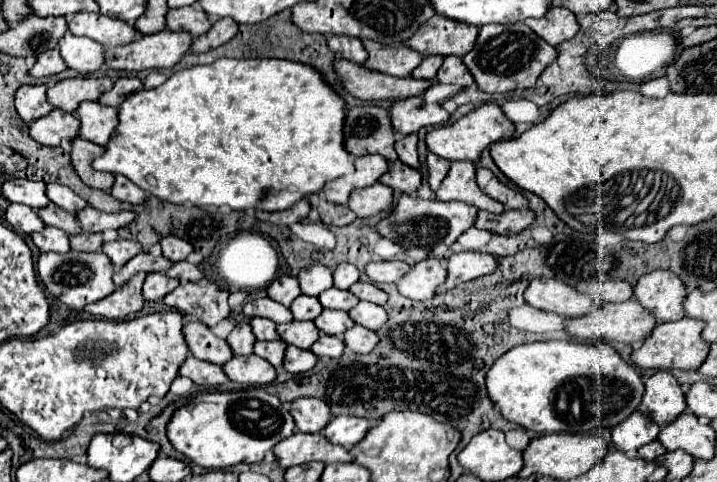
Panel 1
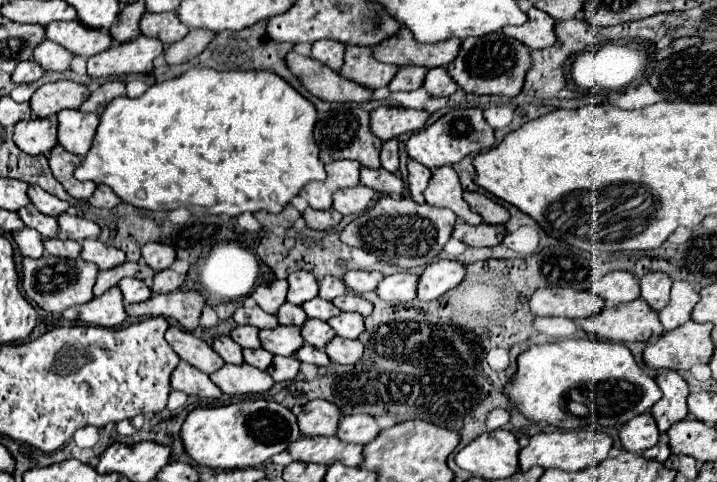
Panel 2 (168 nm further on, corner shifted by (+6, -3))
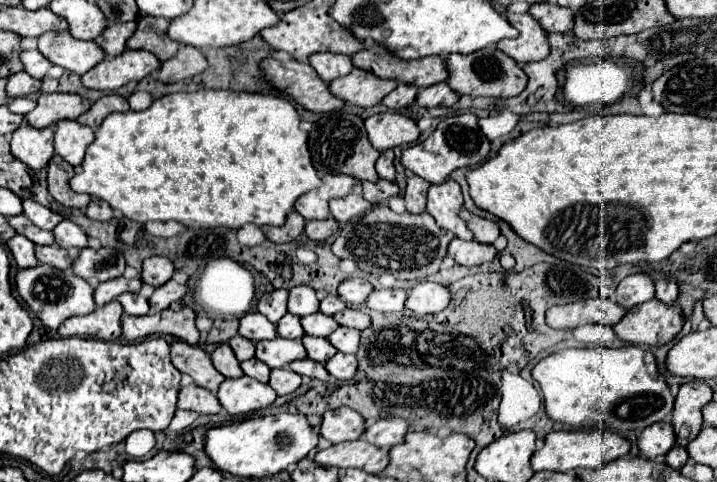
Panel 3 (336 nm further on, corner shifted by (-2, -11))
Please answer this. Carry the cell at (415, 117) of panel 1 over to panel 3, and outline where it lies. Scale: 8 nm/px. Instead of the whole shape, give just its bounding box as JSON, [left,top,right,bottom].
[365,112,419,152]

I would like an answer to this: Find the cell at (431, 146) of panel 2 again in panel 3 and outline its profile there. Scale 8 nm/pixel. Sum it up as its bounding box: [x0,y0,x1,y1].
[401,112,489,184]

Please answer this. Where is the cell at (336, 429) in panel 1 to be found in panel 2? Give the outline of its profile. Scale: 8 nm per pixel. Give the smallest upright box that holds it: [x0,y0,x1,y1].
[335,414,379,446]

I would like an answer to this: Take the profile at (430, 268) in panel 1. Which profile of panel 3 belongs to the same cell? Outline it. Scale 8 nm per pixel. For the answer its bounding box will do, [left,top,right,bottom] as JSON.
[365,288,407,312]

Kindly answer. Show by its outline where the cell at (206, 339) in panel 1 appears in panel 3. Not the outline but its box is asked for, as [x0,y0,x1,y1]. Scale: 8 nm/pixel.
[171,342,225,392]

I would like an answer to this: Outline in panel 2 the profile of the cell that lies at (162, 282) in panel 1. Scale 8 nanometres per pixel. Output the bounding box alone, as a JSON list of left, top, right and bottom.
[119,278,153,304]

